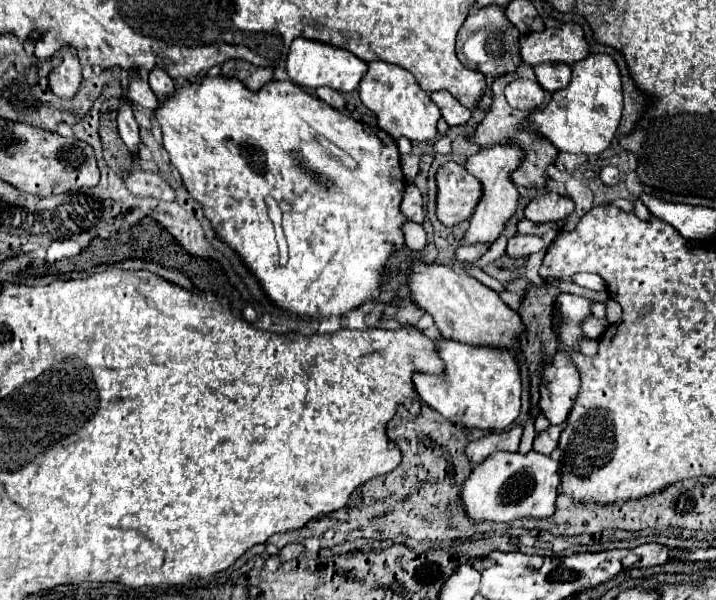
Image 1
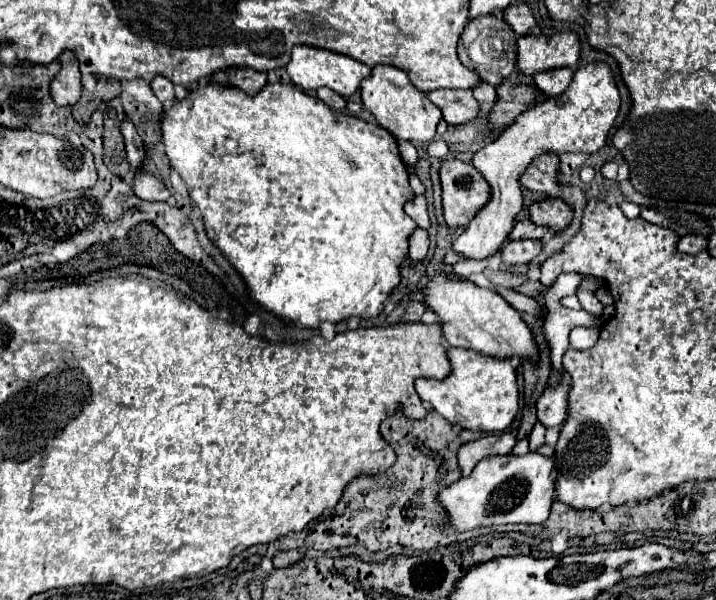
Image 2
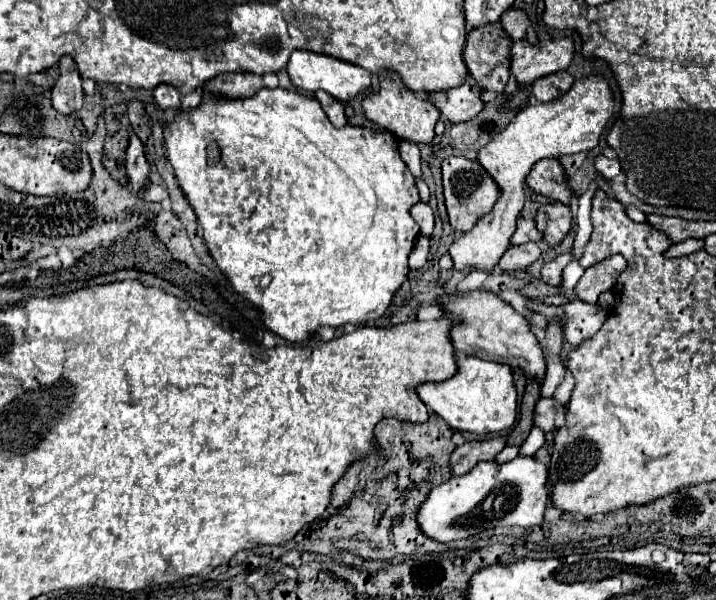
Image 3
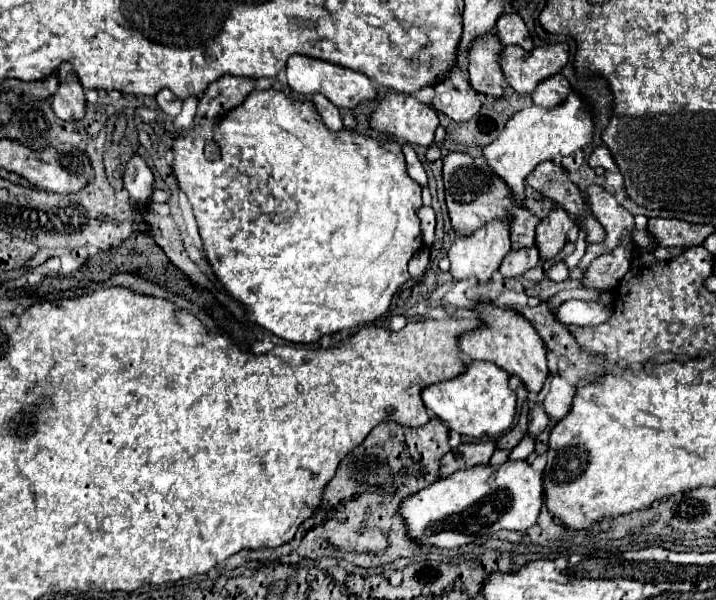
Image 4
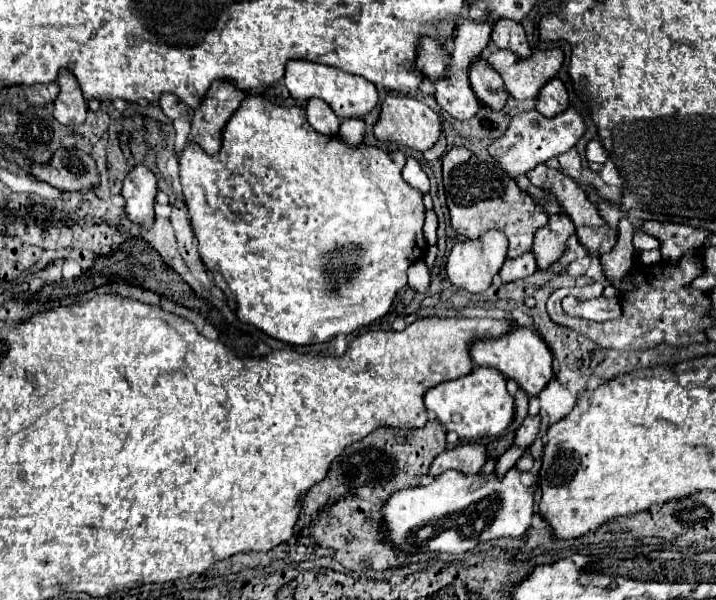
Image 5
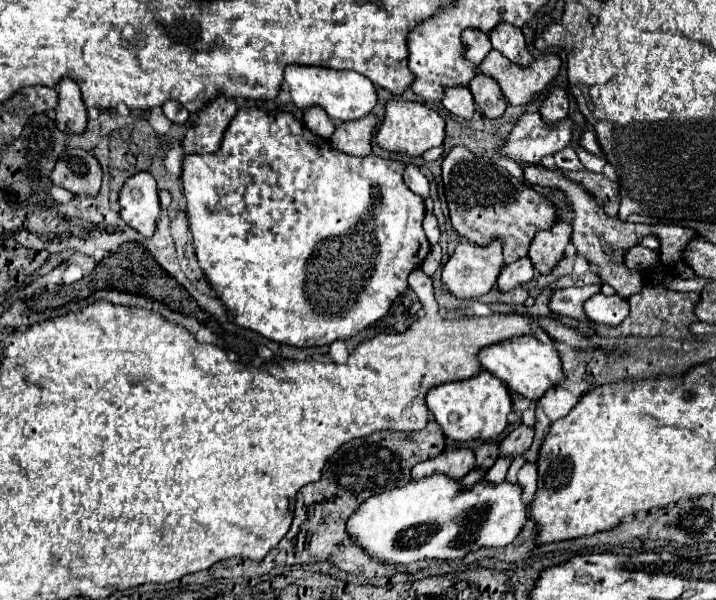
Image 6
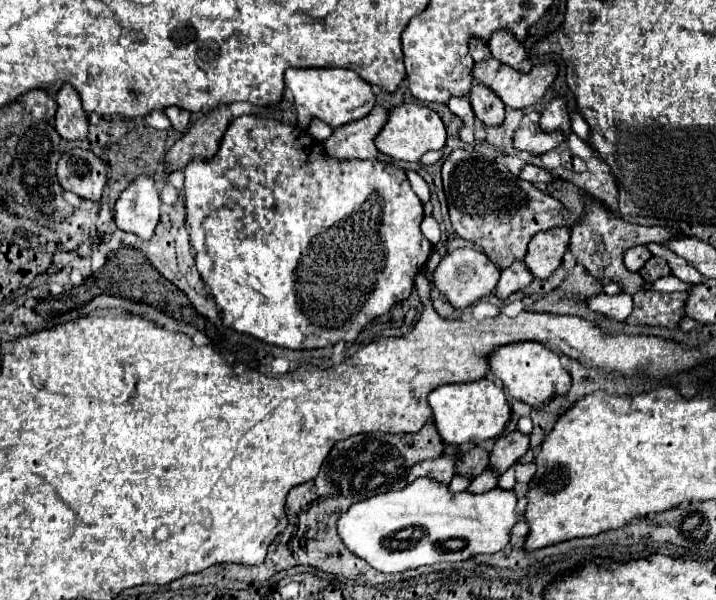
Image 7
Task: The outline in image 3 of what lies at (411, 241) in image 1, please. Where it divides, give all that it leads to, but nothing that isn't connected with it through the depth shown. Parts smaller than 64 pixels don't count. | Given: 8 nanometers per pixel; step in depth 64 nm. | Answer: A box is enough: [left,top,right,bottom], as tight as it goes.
[410,234,430,268]

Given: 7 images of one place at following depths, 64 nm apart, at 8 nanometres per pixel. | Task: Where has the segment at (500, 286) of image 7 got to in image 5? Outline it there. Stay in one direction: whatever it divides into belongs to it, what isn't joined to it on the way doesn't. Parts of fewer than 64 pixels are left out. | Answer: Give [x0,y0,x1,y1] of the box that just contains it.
[500,252,536,282]

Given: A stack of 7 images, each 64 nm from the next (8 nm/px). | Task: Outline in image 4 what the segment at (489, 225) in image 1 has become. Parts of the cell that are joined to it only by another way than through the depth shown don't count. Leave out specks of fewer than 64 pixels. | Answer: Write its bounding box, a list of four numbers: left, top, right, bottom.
[448,92,594,282]

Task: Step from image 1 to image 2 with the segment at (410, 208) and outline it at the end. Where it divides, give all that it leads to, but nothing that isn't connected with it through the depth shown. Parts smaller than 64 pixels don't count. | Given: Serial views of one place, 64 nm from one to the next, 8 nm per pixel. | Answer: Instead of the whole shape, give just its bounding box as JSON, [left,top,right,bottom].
[404,196,430,228]

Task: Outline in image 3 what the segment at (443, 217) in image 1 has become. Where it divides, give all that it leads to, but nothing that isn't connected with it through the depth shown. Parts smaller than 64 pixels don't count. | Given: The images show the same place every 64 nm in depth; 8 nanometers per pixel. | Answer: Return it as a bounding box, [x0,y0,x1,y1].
[442,156,500,232]

